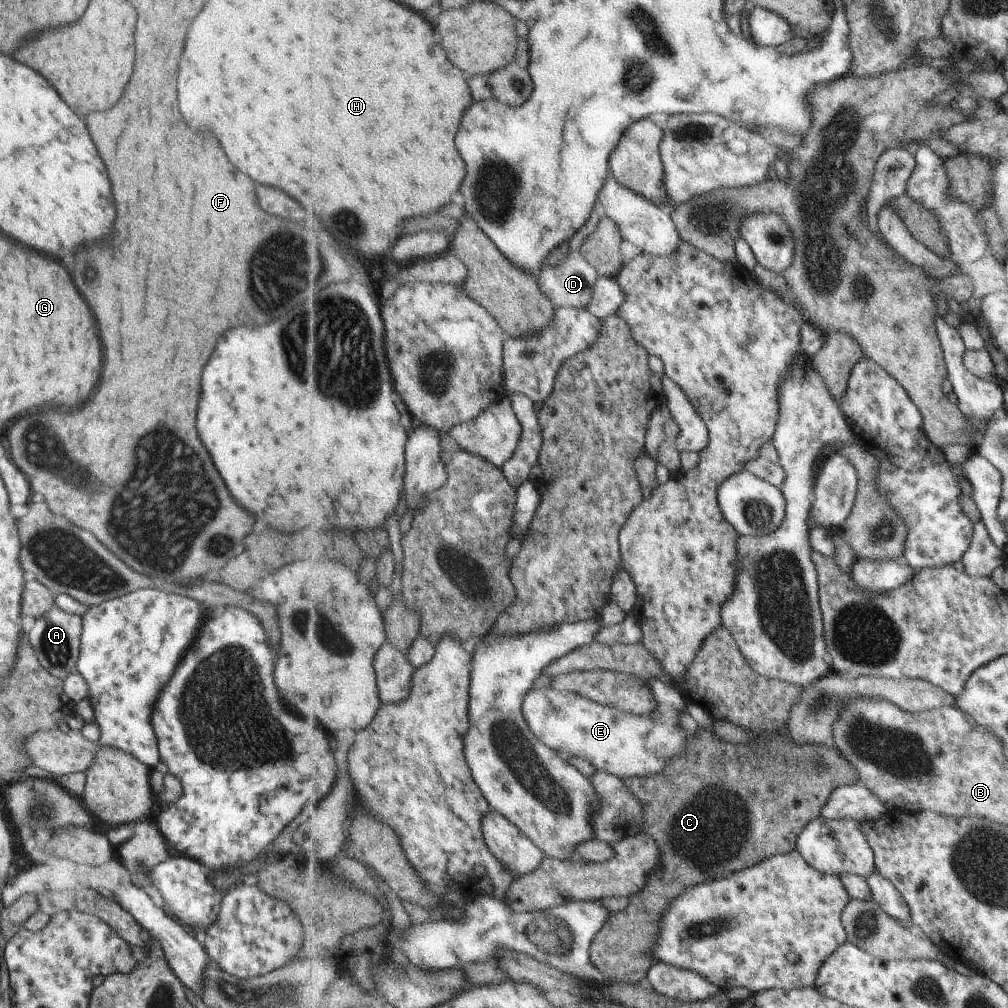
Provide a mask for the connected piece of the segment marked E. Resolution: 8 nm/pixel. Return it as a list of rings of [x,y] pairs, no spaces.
[[[653,680],[649,686],[658,707],[650,715],[636,715],[576,692],[559,690],[552,683],[531,688],[522,704],[523,714],[538,739],[555,752],[585,759],[597,772],[611,773],[621,780],[650,777],[662,773],[669,760],[688,747],[681,712],[688,712],[690,705],[685,695],[663,681]]]

